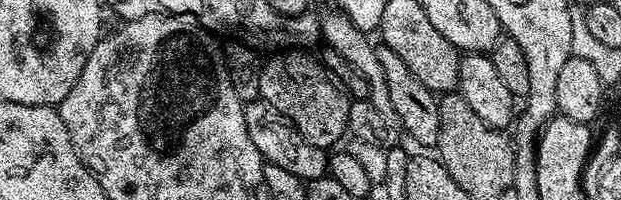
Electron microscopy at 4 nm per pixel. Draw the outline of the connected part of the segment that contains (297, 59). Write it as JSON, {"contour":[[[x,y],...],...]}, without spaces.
{"contour":[[[288,51],[265,62],[260,69],[260,98],[278,109],[306,141],[325,149],[348,135],[349,96],[328,76],[328,71],[312,55]]]}

